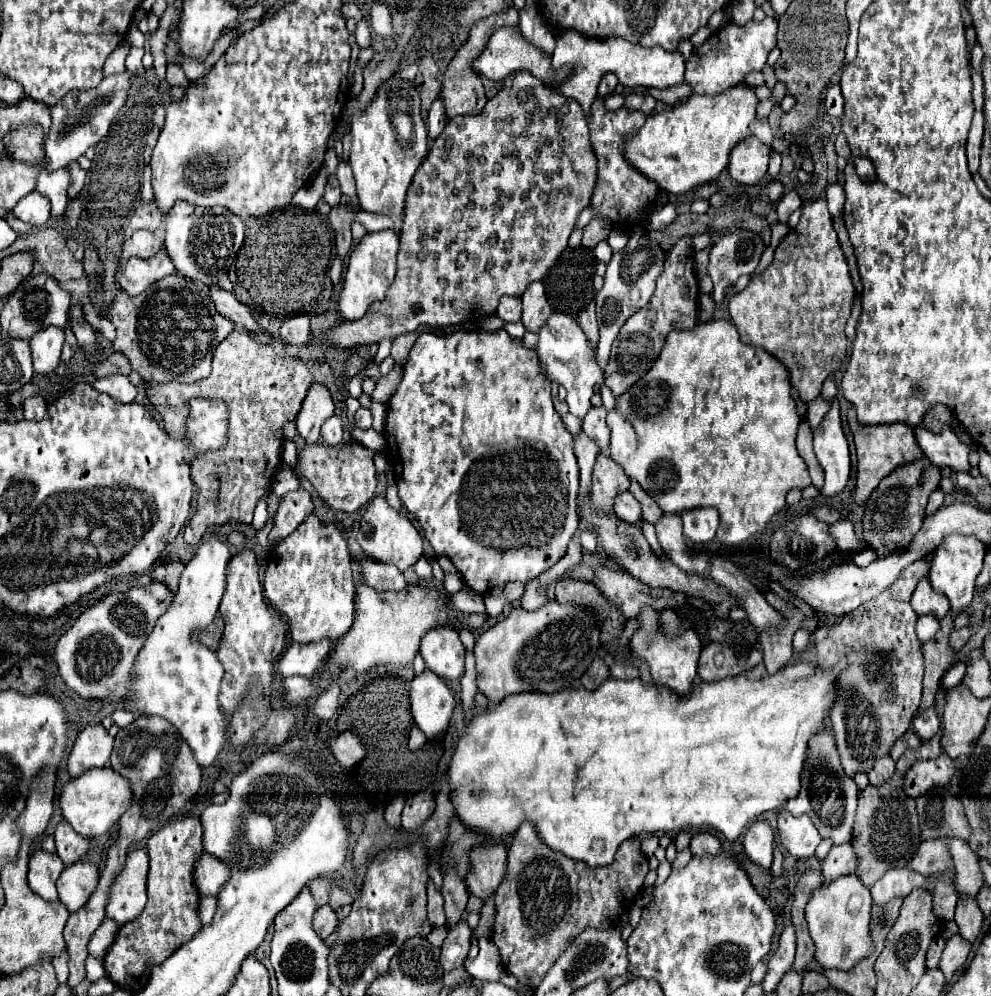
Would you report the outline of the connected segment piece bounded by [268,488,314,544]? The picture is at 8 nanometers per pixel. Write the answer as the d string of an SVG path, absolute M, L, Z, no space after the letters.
M298 488L294 492L284 494L280 498L280 506L274 516L274 524L268 534L268 540L272 544L278 544L286 536L290 536L304 522L304 518L308 514L312 514L312 508L314 508L314 504L312 504L310 492Z

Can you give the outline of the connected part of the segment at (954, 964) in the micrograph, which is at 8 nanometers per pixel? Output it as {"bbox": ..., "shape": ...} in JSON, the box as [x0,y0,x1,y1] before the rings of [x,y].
{"bbox":[940,934,972,980],"shape":[[[954,934],[946,942],[946,948],[944,948],[942,960],[940,960],[940,970],[944,972],[946,980],[952,980],[954,972],[964,966],[964,962],[968,960],[970,950],[972,950],[972,944],[968,940],[964,940],[960,934]]]}

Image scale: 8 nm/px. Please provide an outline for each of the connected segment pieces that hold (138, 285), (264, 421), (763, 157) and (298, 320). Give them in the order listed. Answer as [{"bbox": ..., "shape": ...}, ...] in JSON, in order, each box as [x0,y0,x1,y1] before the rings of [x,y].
[{"bbox":[116,250,176,296],"shape":[[[162,250],[158,256],[142,260],[142,258],[128,258],[116,272],[116,286],[124,290],[128,296],[142,294],[150,284],[174,274],[176,268],[172,260],[168,258],[166,250]]]},{"bbox":[146,330,312,540],"shape":[[[244,330],[230,332],[218,344],[212,358],[212,374],[206,380],[198,384],[146,384],[146,396],[160,412],[164,428],[170,430],[172,436],[182,436],[182,424],[186,424],[186,404],[192,396],[220,396],[230,408],[230,440],[226,448],[206,452],[192,462],[198,506],[184,528],[186,540],[200,540],[210,526],[252,522],[254,508],[270,488],[272,474],[282,462],[282,426],[288,420],[296,420],[310,384],[312,374],[302,360],[278,356],[274,346],[256,342]]]},{"bbox":[730,136,770,186],"shape":[[[748,136],[730,152],[730,176],[742,186],[758,184],[768,170],[770,146],[762,144],[756,136]]]},{"bbox":[280,314,310,346],"shape":[[[298,314],[292,318],[286,318],[280,326],[280,338],[288,346],[304,346],[310,340],[310,318],[308,314]]]}]

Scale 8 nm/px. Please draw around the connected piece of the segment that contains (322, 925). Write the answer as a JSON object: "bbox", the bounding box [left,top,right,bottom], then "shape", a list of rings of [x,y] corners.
{"bbox":[314,904,338,938],"shape":[[[328,904],[326,906],[320,906],[316,910],[316,914],[314,914],[314,930],[318,932],[318,936],[328,938],[336,930],[336,924],[338,924],[336,912]]]}

